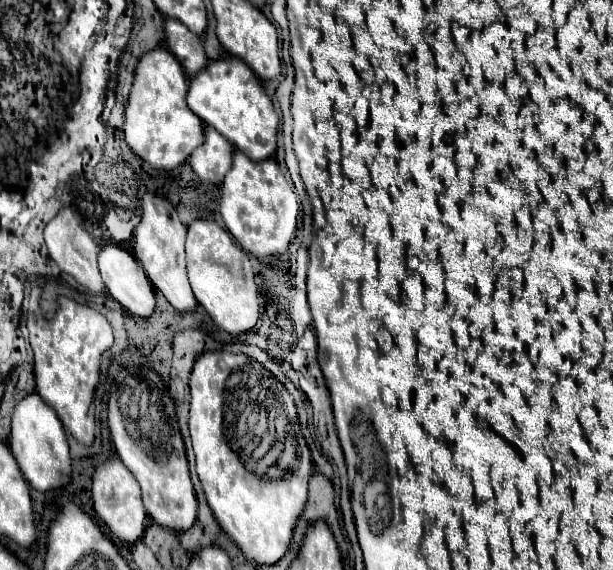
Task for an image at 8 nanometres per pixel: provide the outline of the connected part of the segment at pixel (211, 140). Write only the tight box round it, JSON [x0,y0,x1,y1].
[188,127,234,185]

